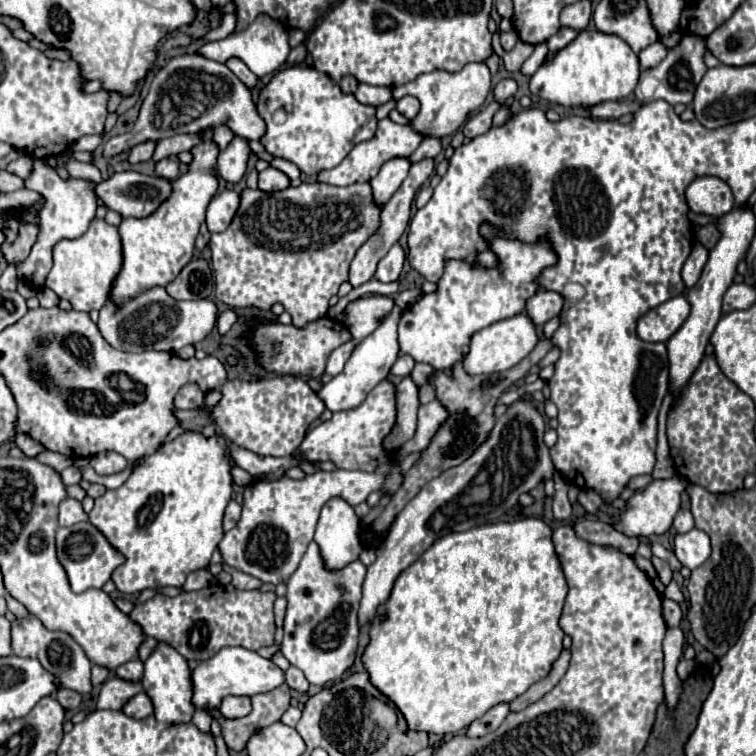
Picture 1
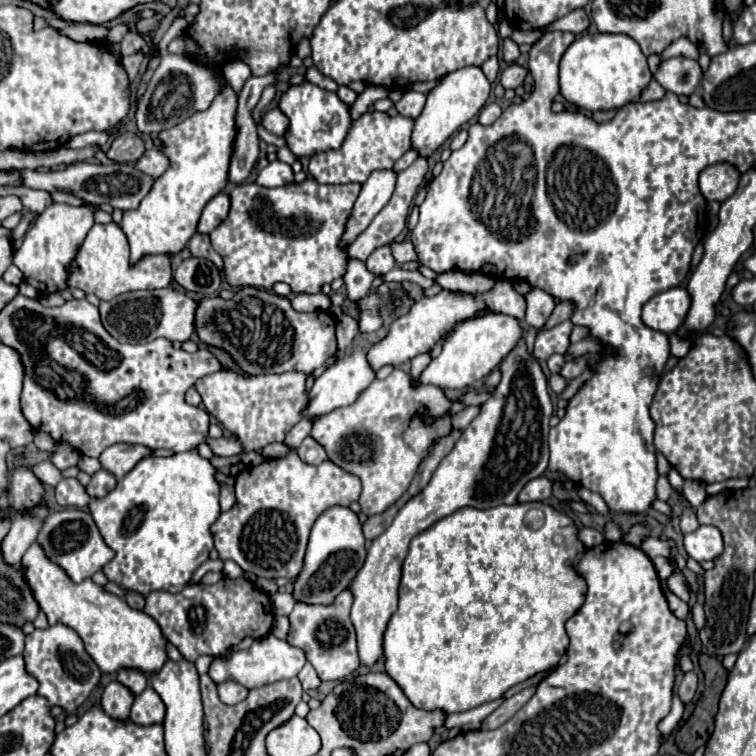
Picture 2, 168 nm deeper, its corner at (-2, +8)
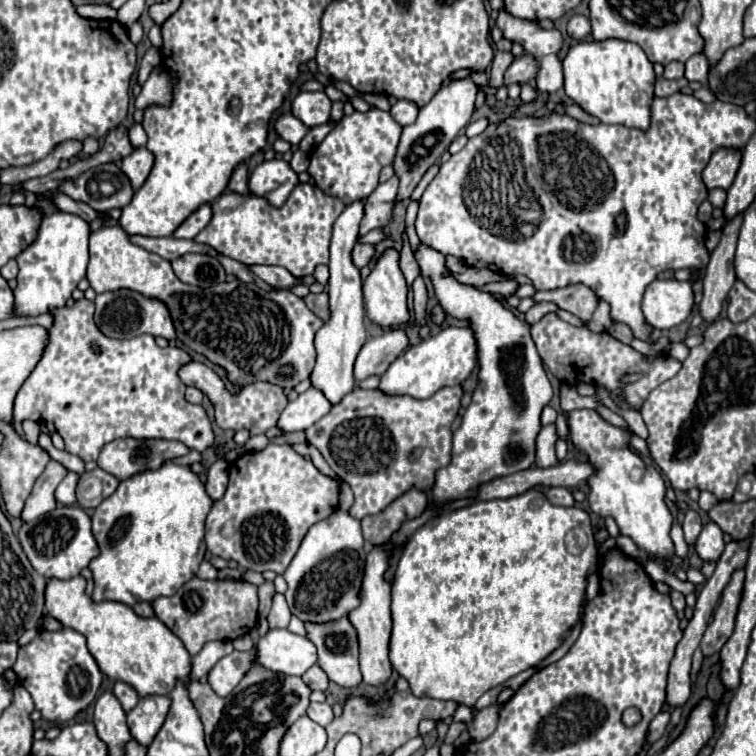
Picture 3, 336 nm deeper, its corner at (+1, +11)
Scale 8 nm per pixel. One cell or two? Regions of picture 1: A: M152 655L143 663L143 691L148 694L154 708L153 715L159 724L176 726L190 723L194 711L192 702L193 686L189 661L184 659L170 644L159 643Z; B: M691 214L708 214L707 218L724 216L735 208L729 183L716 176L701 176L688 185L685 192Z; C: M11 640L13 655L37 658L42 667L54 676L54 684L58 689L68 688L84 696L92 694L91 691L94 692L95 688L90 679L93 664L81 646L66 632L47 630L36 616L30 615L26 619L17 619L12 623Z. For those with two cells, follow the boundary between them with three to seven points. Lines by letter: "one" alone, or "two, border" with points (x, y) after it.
A: one
B: one
C: one

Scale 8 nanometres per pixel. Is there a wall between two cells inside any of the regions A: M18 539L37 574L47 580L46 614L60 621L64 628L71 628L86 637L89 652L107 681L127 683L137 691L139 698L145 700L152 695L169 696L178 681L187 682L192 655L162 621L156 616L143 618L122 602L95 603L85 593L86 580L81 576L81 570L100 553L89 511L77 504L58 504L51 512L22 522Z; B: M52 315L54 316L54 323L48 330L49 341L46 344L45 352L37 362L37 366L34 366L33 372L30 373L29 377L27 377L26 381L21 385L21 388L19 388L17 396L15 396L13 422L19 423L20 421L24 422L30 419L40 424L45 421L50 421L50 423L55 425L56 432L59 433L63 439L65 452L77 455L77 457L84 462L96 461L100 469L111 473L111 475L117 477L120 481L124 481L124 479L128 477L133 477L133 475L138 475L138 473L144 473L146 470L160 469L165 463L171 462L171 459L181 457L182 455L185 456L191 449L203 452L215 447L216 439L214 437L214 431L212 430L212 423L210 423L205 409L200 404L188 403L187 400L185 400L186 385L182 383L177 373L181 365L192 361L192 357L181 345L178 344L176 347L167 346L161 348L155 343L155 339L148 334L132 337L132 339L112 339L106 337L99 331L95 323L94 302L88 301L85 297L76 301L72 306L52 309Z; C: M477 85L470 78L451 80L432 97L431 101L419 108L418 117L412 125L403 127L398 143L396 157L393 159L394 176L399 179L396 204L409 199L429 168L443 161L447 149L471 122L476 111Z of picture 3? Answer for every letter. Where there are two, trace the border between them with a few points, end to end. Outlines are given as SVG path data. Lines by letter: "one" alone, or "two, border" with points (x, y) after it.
A: two, border (80, 574), (68, 579), (53, 577), (47, 580)
B: two, border (188, 450), (176, 439), (124, 437), (107, 443), (98, 452), (96, 460)
C: one

